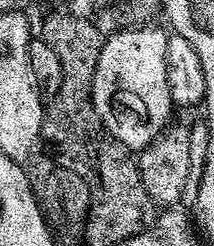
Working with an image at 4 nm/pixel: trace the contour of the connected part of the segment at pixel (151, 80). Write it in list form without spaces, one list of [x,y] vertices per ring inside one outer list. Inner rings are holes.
[[[150,27],[115,33],[104,43],[94,74],[93,111],[100,117],[105,135],[127,150],[147,148],[163,131],[166,115],[172,109],[167,62],[169,35]]]

